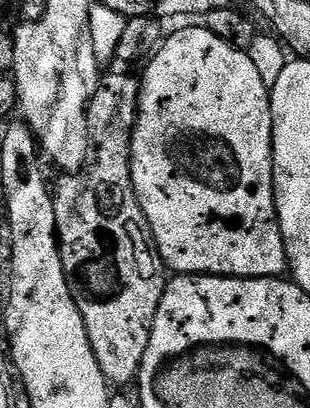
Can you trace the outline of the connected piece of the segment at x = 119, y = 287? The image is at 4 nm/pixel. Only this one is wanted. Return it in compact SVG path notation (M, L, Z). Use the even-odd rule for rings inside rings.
M106 74L101 82L97 84L97 92L91 97L89 108L87 109L87 125L89 126L89 137L91 140L91 158L84 171L80 173L65 173L60 176L61 180L55 183L53 191L53 208L55 209L55 217L57 218L57 242L61 249L61 260L65 266L65 273L69 281L71 289L71 297L75 301L75 305L79 309L79 313L83 317L83 325L87 329L87 337L91 341L91 349L95 353L95 357L101 366L101 372L105 374L105 378L110 384L125 389L125 386L132 384L137 378L141 362L143 361L143 353L147 353L147 341L151 341L151 333L153 332L153 322L155 321L155 313L159 309L159 301L165 292L165 284L167 282L167 268L161 259L161 253L157 250L153 235L149 231L149 223L145 219L143 209L139 205L139 201L135 197L135 189L131 181L131 165L129 158L131 157L131 137L133 130L137 124L137 102L139 101L139 93L141 92L141 84L138 76L133 75L109 75Z

